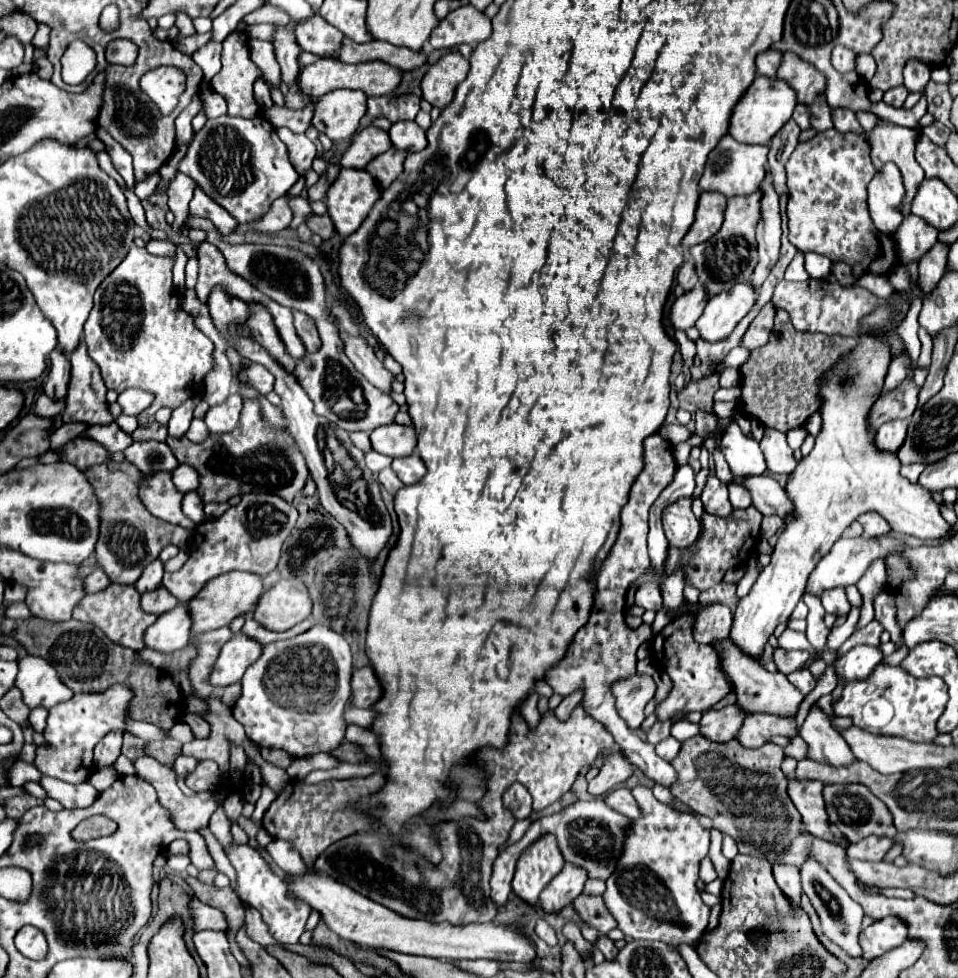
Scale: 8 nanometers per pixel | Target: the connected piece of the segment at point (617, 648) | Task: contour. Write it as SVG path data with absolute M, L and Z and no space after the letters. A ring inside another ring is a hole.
M651 435L645 439L645 467L637 481L631 487L631 497L629 503L621 511L621 531L617 537L617 543L613 545L609 557L605 559L599 579L597 579L597 593L595 593L595 607L593 615L589 617L587 625L575 635L573 643L569 645L565 657L547 671L545 681L553 687L555 693L561 697L571 695L573 691L581 689L583 699L581 707L593 715L599 723L605 723L605 729L613 735L619 751L629 757L629 761L651 781L671 787L677 783L677 771L673 771L673 765L665 759L661 759L655 753L655 747L647 741L641 741L627 725L625 721L617 715L615 711L615 699L611 693L611 685L619 679L635 675L635 663L637 663L637 649L643 641L653 637L653 631L647 623L641 623L637 629L629 629L625 623L625 593L627 587L641 577L649 569L649 555L647 555L647 517L653 501L659 497L659 493L673 481L673 475L677 471L677 463L673 459L673 447L669 441L665 441L661 435Z

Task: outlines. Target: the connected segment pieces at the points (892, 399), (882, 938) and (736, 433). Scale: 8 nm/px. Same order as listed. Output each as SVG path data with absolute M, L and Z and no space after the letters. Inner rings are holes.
M903 381L899 389L877 399L877 403L873 403L869 411L871 433L875 435L877 427L881 427L887 421L909 419L917 407L917 395L919 395L919 387L913 381Z
M885 917L863 929L859 943L861 943L861 959L873 961L893 947L899 947L907 939L907 925L897 917Z
M735 421L727 427L725 435L719 439L719 445L725 453L725 459L729 463L733 477L739 479L739 483L749 475L765 473L767 463L759 449L759 443L747 435L743 435Z

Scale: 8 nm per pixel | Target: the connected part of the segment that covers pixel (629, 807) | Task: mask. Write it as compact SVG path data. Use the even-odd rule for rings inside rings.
M619 787L619 789L615 789L613 793L609 793L609 795L605 797L605 803L607 803L609 807L613 807L615 811L631 817L631 819L639 819L639 817L641 817L641 811L639 811L639 807L637 807L635 797L633 797L631 791L625 789L625 787Z

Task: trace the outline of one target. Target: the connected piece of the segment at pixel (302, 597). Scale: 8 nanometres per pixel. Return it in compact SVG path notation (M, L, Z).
M283 579L273 585L257 603L253 619L269 631L287 631L311 615L309 591L301 579Z

